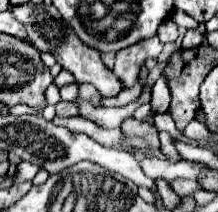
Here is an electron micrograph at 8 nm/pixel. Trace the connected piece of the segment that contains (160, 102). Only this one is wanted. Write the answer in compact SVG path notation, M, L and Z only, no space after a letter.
M161 76L153 84L151 106L153 106L153 112L167 112L167 108L169 108L169 88L167 88L167 82L165 82L165 76Z

